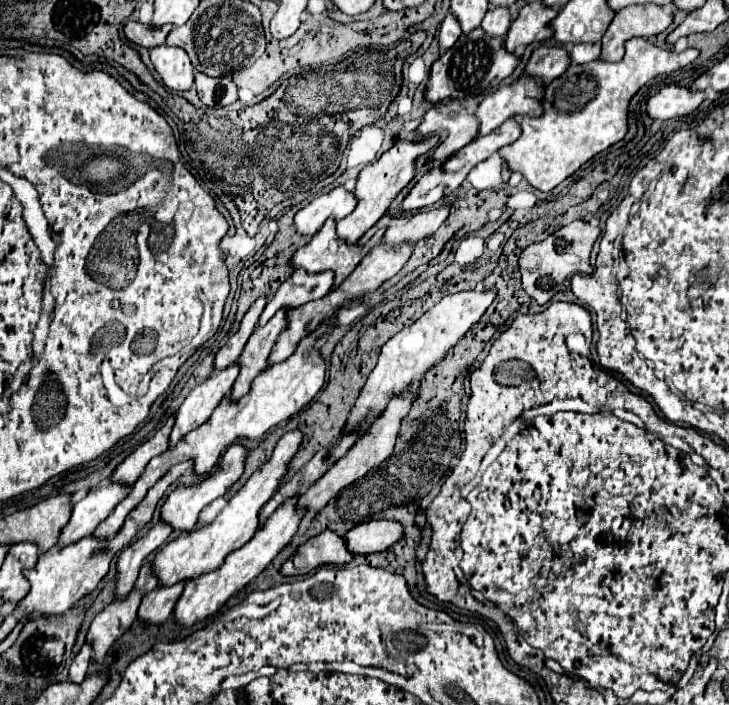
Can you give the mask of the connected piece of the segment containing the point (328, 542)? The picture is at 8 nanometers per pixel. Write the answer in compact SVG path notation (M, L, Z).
M323 531L317 537L303 543L297 553L283 563L283 575L307 575L309 571L321 565L345 565L351 563L355 555L347 549L343 537L337 537L333 531Z

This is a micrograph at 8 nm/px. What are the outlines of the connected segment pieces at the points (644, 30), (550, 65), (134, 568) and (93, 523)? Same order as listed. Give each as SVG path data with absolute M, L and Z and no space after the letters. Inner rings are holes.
M631 5L615 13L609 29L601 39L601 61L619 61L625 53L623 43L631 37L649 37L665 31L673 15L659 5Z
M541 45L535 49L525 65L523 75L527 77L539 77L543 85L549 85L553 79L565 73L571 59L565 47L545 47Z
M157 523L145 537L137 539L135 543L131 543L129 547L125 547L117 559L117 575L115 575L115 599L127 599L129 589L135 587L137 575L147 559L147 555L155 553L161 545L165 545L165 541L171 535L171 527L165 523Z
M103 483L101 489L91 491L85 499L73 505L69 523L61 529L57 549L67 547L69 543L77 543L95 531L95 527L109 517L115 505L127 495L127 487L119 483Z

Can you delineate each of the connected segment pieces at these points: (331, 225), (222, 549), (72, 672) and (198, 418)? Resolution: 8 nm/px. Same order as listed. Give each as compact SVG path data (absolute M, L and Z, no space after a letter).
M327 219L325 225L315 233L315 237L303 247L301 253L295 253L291 259L293 269L305 269L305 271L327 271L333 269L335 281L333 289L343 283L343 279L361 263L369 247L357 247L347 245L345 241L337 239L335 235L335 221Z
M289 431L285 433L271 459L257 471L251 475L251 479L227 501L225 509L215 517L213 523L201 527L199 531L189 531L189 533L181 533L177 539L169 541L165 547L161 547L155 555L155 559L151 561L151 571L153 575L159 579L159 585L175 585L179 581L189 581L189 579L195 579L197 575L203 575L207 571L215 571L217 567L221 567L221 563L225 561L225 557L243 547L253 535L255 531L259 529L259 511L261 507L273 497L281 477L285 475L285 469L287 469L287 463L289 459L293 457L293 453L297 451L299 443L301 443L303 435L301 431Z
M83 645L83 649L79 651L79 655L73 659L71 663L71 669L69 669L69 681L73 683L81 683L87 675L87 667L89 667L89 661L91 661L91 645Z
M229 365L223 371L213 371L213 375L207 381L197 385L187 395L187 399L175 413L175 425L169 435L169 447L175 447L189 431L205 423L205 419L209 419L213 409L217 409L217 403L221 403L221 399L229 395L231 385L237 379L237 373L237 365Z

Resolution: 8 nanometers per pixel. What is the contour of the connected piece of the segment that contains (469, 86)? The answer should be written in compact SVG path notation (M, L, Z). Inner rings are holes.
M477 27L471 33L461 35L457 43L433 63L425 99L429 103L441 103L445 99L467 99L487 93L503 79L507 79L517 67L517 63L519 59L505 51L503 37L489 37L481 27Z

